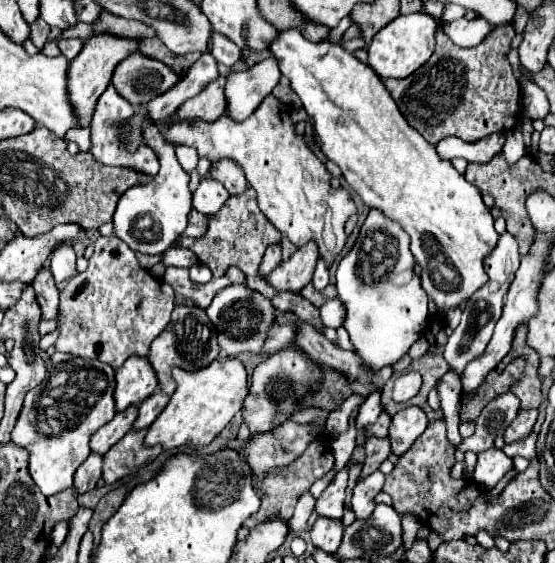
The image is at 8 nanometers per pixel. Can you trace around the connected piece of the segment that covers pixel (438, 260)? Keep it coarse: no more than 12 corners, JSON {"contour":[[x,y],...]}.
{"contour":[[298,28],[270,42],[370,208],[410,236],[444,314],[488,282],[478,188],[374,70]]}

